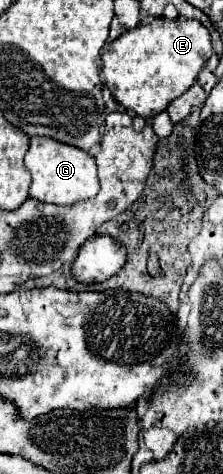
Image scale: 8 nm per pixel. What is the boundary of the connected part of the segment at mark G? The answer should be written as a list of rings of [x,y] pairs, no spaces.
[[[30,137],[30,149],[26,153],[24,165],[32,173],[30,197],[42,203],[72,205],[76,201],[92,199],[100,191],[98,167],[94,163],[94,157],[78,147],[48,137]]]

